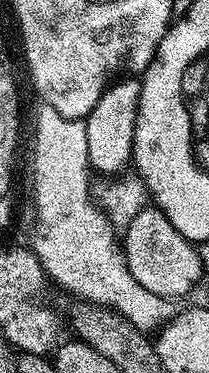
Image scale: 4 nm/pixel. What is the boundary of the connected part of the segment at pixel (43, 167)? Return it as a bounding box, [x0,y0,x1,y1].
[32,103,175,334]

